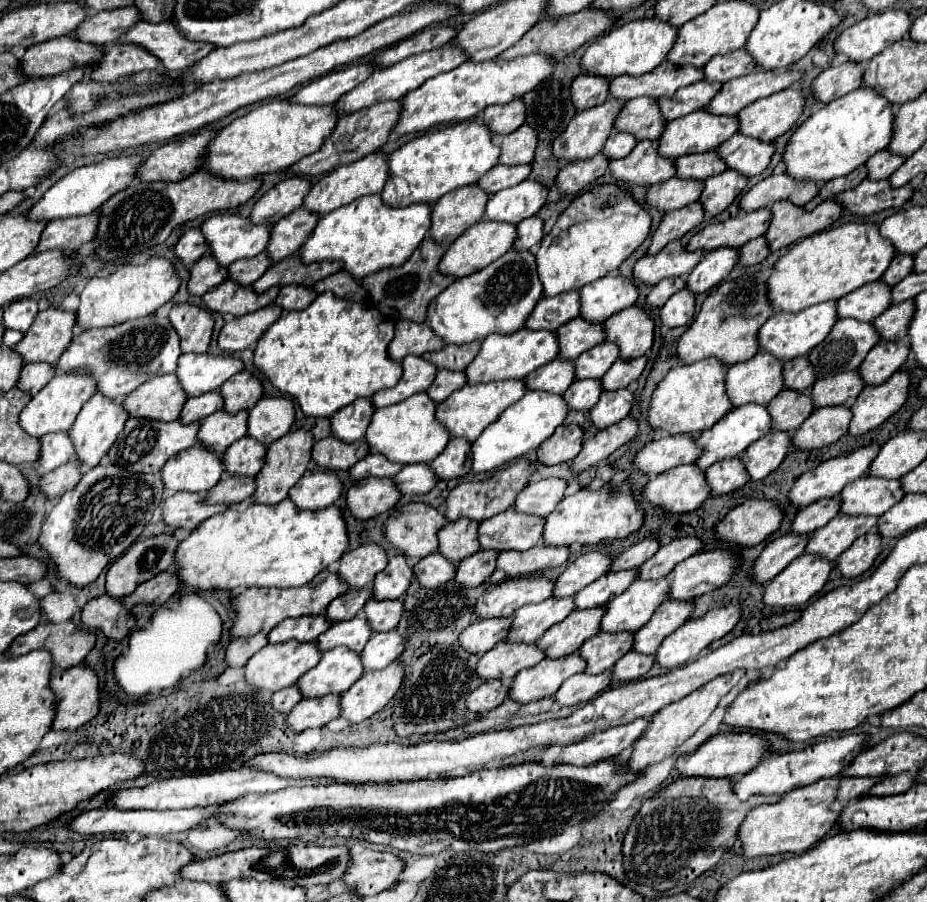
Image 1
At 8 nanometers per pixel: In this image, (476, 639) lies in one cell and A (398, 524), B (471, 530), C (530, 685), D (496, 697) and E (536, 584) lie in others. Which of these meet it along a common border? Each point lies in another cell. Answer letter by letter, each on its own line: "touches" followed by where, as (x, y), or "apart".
A: apart
B: apart
C: apart
D: apart
E: touches (496, 616)

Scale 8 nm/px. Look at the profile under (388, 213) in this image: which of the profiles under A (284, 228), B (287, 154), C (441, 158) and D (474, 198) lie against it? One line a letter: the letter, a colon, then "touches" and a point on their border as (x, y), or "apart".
A: touches (309, 235)
B: apart
C: touches (401, 206)
D: touches (431, 219)

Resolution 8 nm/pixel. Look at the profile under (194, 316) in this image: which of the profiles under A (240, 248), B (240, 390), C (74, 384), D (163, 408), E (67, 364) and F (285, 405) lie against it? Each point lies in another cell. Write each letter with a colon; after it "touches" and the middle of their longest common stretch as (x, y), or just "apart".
A: apart
B: apart
C: apart
D: apart
E: touches (177, 334)
F: apart

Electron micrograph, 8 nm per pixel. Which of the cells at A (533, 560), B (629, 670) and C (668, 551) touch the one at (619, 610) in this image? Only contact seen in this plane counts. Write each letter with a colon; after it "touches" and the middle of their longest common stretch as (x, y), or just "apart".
A: apart
B: apart
C: touches (652, 579)

